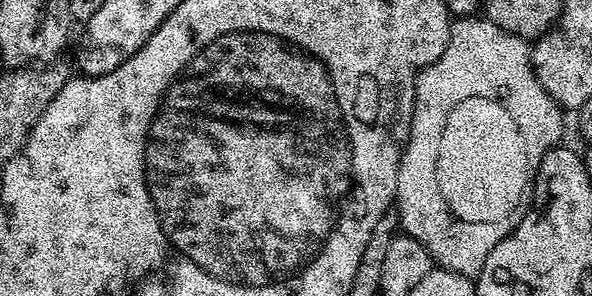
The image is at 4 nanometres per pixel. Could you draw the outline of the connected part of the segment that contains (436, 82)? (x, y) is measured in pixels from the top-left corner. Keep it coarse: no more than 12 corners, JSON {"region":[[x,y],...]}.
{"region":[[457,17],[416,77],[394,203],[482,272],[562,108],[525,39]]}

